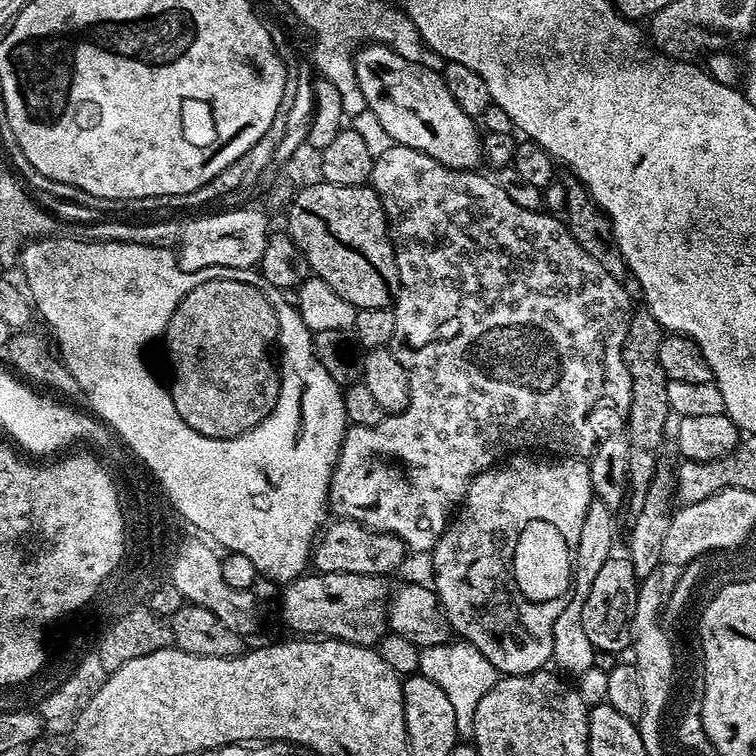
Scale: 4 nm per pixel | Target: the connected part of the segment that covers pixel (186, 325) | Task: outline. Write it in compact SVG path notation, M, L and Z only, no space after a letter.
M211 280L202 282L194 290L190 290L178 302L170 322L165 326L162 333L164 340L164 356L168 359L168 372L172 377L166 380L166 387L172 394L172 401L178 410L178 414L194 430L198 430L203 436L213 436L228 440L231 436L240 436L246 429L253 428L263 416L268 415L269 409L276 404L276 398L280 393L280 373L274 363L274 345L278 334L278 318L274 306L270 306L267 291L263 287L255 288L248 280Z

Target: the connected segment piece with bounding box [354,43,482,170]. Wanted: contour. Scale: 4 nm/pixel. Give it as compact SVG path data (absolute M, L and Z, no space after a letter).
M369 43L355 53L354 59L357 86L360 87L367 109L374 112L383 129L390 134L390 138L395 140L395 143L410 146L414 150L442 162L447 168L472 170L477 167L476 163L478 165L481 163L481 129L478 127L477 121L464 112L462 106L458 106L458 102L454 102L450 90L446 90L443 75L437 69L423 68L420 64L410 62L385 44Z

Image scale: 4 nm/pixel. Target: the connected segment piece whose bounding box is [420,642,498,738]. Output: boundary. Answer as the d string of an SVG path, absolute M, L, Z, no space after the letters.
M457 643L456 648L436 646L424 648L420 654L420 672L433 680L440 692L450 702L456 719L456 731L461 737L471 737L474 716L478 710L478 702L486 698L488 691L496 685L498 673L494 665L471 644Z

